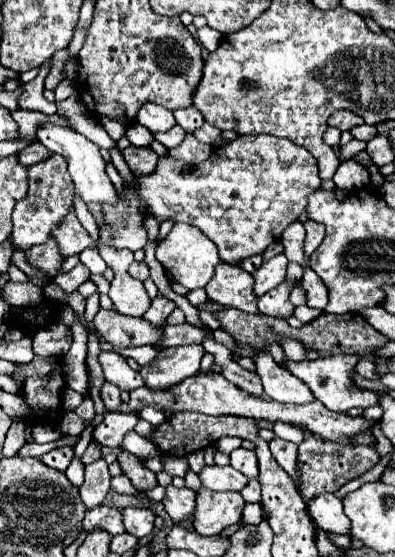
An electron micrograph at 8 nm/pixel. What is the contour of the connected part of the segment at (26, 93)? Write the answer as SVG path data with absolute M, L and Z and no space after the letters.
M43 63L43 65L39 67L39 75L37 75L33 81L25 83L23 93L21 93L19 99L17 99L17 105L19 105L21 109L41 111L41 113L45 113L45 115L53 115L53 113L57 111L57 105L55 105L55 103L49 103L49 101L43 97L43 81L45 81L45 77L49 75L49 71L51 71L51 63Z

